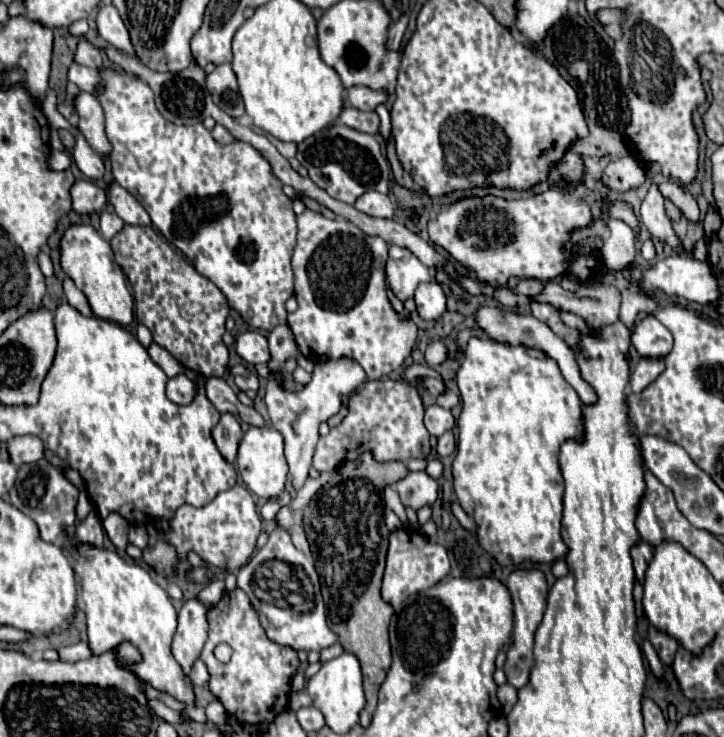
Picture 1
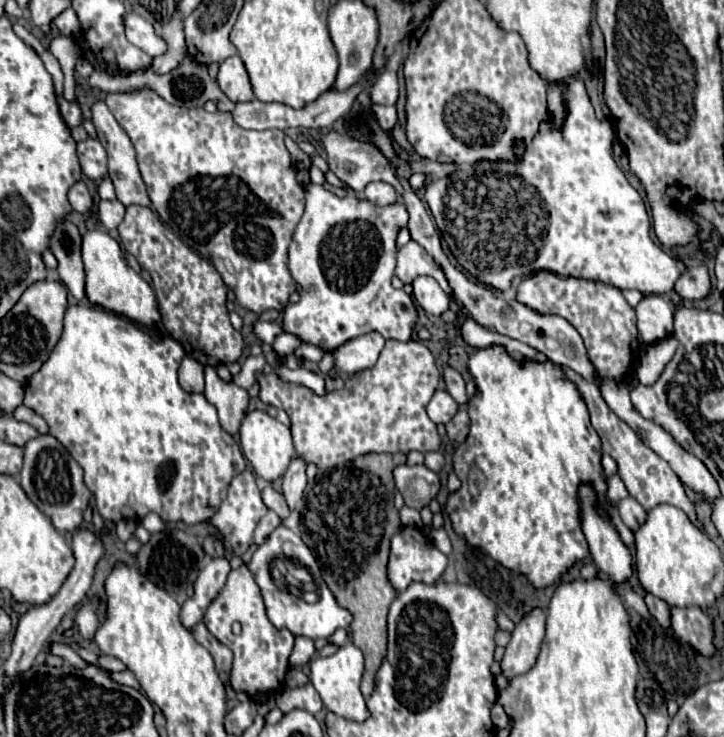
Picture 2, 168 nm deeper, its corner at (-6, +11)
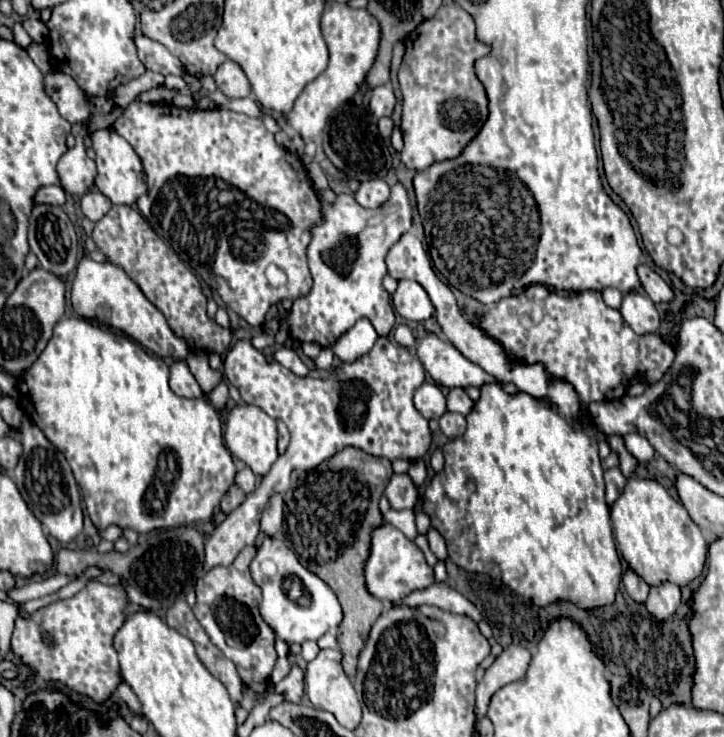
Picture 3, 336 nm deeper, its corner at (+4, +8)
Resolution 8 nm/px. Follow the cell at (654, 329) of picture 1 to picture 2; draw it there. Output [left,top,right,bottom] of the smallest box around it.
[635,297,673,345]

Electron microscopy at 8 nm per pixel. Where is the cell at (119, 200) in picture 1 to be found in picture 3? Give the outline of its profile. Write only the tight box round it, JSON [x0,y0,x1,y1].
[91,130,147,206]

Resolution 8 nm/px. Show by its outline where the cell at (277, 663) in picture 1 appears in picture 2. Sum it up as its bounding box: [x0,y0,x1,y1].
[203,565,293,699]

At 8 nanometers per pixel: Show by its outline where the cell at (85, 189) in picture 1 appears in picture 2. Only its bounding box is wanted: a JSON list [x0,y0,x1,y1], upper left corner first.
[69,181,93,213]

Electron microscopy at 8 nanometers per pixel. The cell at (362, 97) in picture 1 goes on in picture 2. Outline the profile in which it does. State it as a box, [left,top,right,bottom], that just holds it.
[371,69,397,105]

